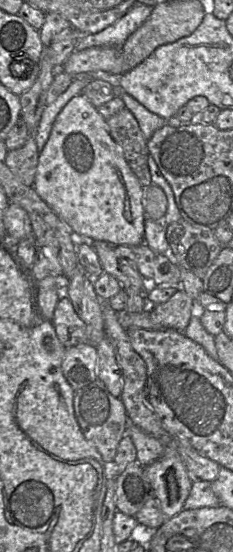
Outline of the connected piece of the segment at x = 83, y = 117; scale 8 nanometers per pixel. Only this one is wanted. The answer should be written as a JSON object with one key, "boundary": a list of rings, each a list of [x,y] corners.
{"boundary":[[[83,94],[72,97],[57,115],[50,136],[39,153],[34,189],[71,231],[88,241],[126,246],[144,243],[143,186],[110,135],[106,119]]]}

